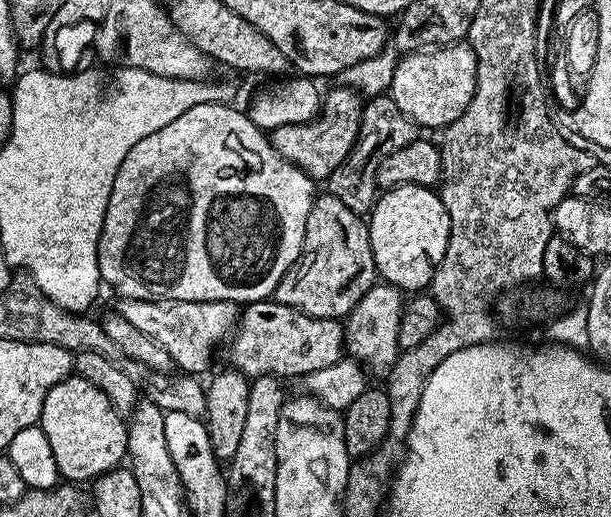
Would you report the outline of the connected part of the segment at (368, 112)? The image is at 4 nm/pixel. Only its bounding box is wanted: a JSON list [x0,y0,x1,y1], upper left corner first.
[328,94,419,214]

